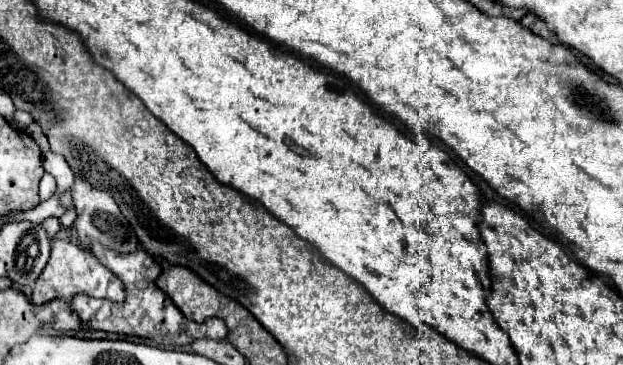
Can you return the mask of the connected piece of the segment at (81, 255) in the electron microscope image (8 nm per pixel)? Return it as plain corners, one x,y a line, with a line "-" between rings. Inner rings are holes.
54,239
50,261
44,267
44,271
40,273
40,277
34,285
32,303
34,305
44,305
52,299
72,299
78,293
84,293
88,297
104,297
104,299
110,299
110,301
124,301
126,299
124,283
110,269
106,269
96,259
96,255
92,255
90,251
86,251
80,245
74,245
70,241

